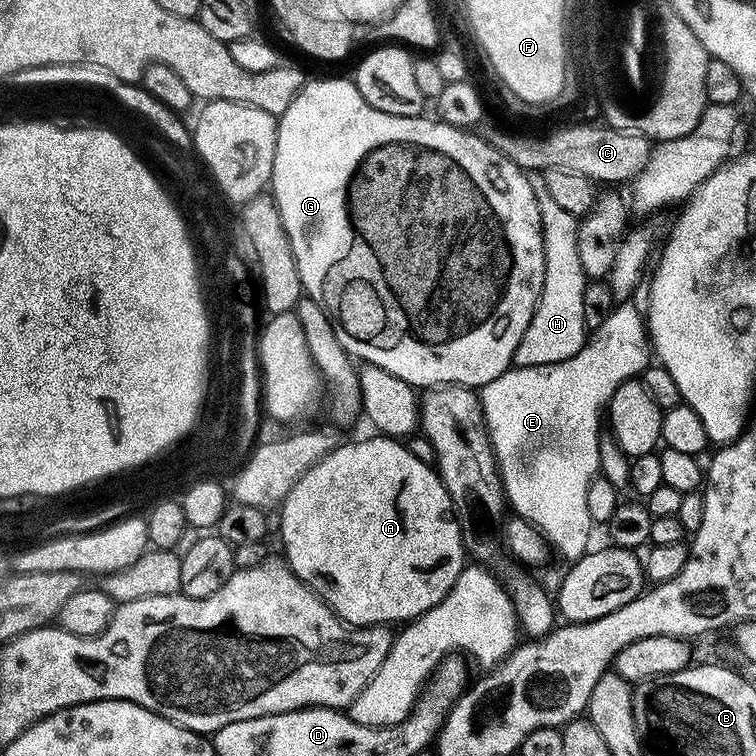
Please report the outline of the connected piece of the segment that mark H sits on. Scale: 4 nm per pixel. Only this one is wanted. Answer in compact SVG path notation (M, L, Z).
M528 172L530 190L534 190L534 198L538 202L540 211L540 225L544 235L544 281L540 291L540 300L536 304L534 314L530 318L530 326L526 326L526 334L518 342L518 346L512 355L512 364L518 368L529 368L530 366L546 366L554 362L566 362L566 358L574 358L586 343L586 329L583 322L583 292L590 281L582 270L582 258L578 258L578 233L580 225L577 217L572 216L550 194L546 187L546 178L542 172Z

